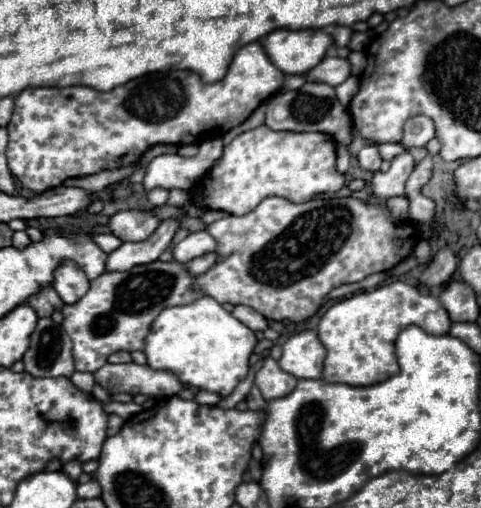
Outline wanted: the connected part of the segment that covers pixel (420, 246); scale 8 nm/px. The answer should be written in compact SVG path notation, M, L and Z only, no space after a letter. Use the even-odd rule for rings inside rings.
M419 240L414 248L413 254L417 258L420 265L425 265L428 263L432 257L428 240Z

